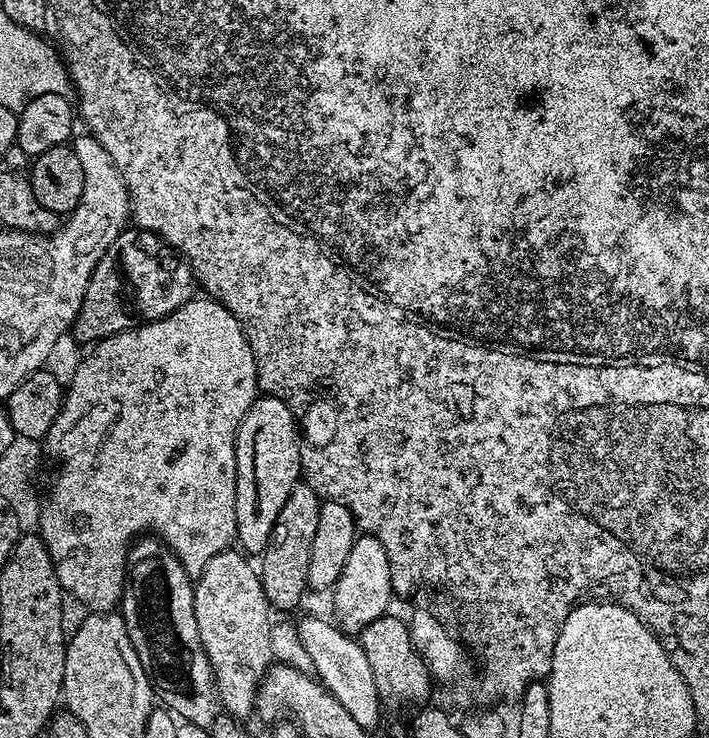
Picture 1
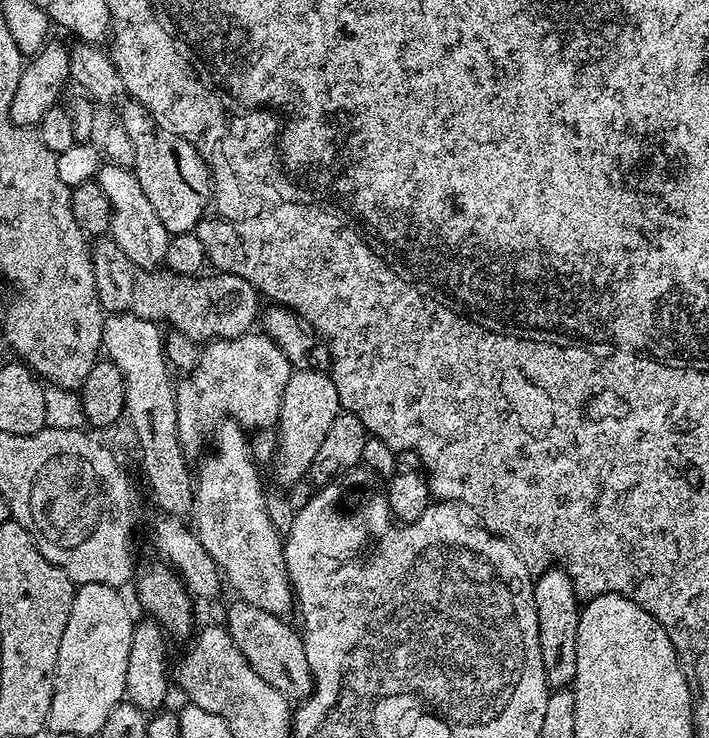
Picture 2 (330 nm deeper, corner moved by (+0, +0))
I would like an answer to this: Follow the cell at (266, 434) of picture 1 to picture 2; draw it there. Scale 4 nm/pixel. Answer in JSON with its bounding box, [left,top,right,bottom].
[270,371,341,484]

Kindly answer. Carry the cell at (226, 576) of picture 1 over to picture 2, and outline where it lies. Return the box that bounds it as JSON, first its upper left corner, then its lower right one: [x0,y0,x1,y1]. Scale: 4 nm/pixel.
[102,312,194,518]

